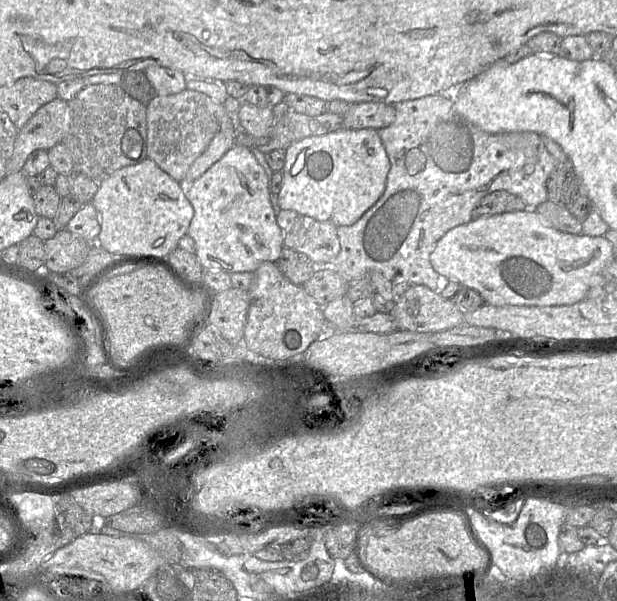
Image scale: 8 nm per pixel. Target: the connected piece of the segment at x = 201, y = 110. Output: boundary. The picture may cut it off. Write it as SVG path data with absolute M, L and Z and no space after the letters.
M188 88L174 95L157 95L146 108L147 158L177 182L185 179L193 162L207 149L222 125L231 120L223 104Z

